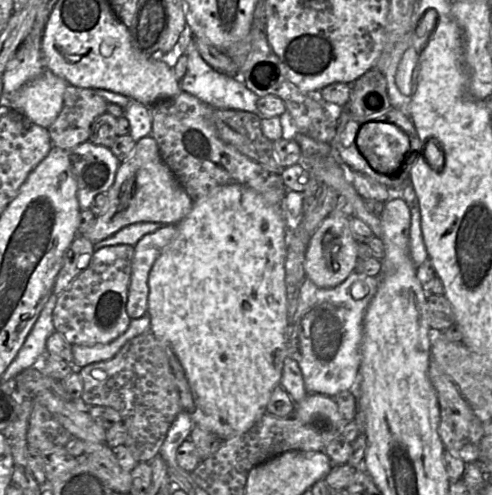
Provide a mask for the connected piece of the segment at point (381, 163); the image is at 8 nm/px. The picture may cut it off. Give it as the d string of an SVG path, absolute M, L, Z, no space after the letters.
M376 121L360 127L356 146L370 167L383 175L397 171L410 149L409 138L402 128Z

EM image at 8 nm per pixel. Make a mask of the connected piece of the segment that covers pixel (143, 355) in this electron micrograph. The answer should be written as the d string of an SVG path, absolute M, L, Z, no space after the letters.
M149 331L126 342L110 360L89 364L79 373L85 406L108 406L117 410L127 430L124 445L138 462L149 463L159 454L171 424L182 412L179 389L164 346Z

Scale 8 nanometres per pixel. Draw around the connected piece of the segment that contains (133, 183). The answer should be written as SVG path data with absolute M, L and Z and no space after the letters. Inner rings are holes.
M151 135L141 138L129 158L120 163L115 181L106 194L106 212L97 216L93 226L82 233L93 244L111 237L133 223L147 221L177 224L193 207L192 199L164 162L158 144Z

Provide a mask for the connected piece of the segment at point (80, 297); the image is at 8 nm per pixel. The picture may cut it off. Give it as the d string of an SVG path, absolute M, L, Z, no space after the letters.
M119 244L112 246L104 246L97 249L91 258L88 267L83 270L59 296L53 311L53 324L56 332L60 332L63 337L72 345L94 346L96 344L107 344L122 335L129 327L131 318L127 313L128 289L130 276L132 271L132 261L134 257L134 246L127 244Z

